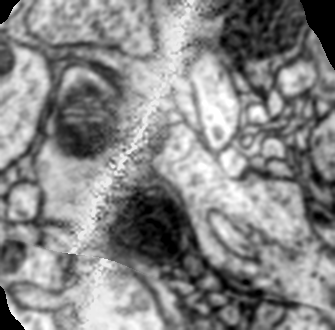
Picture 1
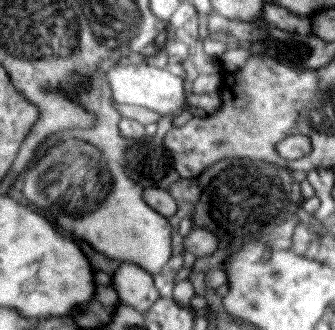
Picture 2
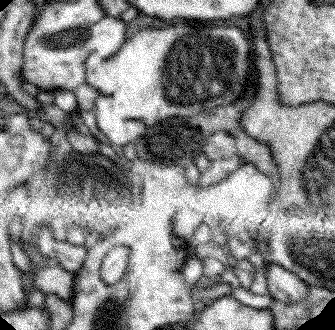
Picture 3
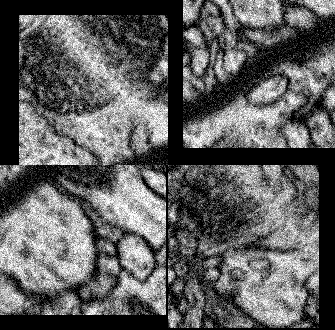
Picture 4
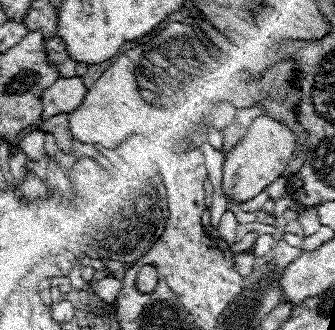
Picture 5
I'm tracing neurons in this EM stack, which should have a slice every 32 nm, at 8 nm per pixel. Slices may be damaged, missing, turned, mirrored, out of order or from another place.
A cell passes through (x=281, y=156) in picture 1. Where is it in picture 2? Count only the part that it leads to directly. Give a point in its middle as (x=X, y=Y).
(x=215, y=49)

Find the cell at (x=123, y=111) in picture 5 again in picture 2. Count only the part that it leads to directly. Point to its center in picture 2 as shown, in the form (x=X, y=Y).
(x=87, y=195)

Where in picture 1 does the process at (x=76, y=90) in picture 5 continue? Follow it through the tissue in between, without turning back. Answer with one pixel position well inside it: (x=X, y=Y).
(x=23, y=199)

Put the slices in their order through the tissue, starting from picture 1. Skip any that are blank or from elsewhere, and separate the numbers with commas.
1, 4, 3, 2, 5

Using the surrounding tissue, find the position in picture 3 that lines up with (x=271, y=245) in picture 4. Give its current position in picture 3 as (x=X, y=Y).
(x=18, y=186)

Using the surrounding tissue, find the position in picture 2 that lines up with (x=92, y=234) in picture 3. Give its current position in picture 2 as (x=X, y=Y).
(x=293, y=179)

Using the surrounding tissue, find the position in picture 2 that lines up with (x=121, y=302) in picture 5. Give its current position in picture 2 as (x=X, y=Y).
(x=327, y=160)

